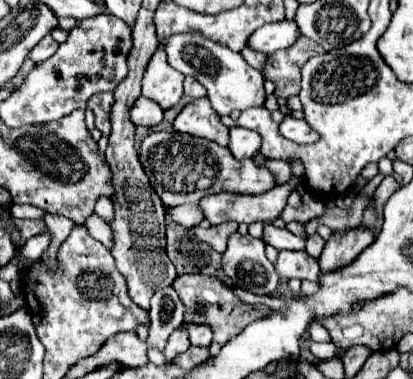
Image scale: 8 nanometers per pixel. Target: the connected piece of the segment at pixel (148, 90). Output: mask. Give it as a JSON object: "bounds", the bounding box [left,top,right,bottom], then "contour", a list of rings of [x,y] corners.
{"bounds":[143,48,183,110],"contour":[[[159,48],[143,76],[143,96],[155,100],[163,110],[175,106],[183,96],[183,74],[173,70],[165,52]]]}

